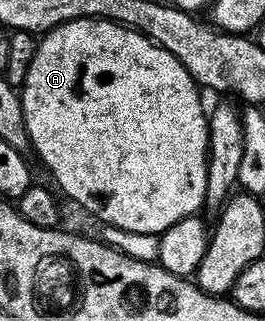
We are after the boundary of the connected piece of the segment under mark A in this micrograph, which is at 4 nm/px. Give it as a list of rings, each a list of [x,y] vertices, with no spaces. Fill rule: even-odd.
[[[75,20],[62,26],[52,28],[39,37],[34,54],[34,62],[30,62],[30,70],[26,70],[26,78],[20,92],[22,110],[26,118],[28,143],[31,151],[40,155],[42,163],[48,167],[50,175],[56,179],[55,187],[65,192],[80,208],[85,208],[92,216],[97,216],[101,225],[109,224],[118,230],[134,231],[137,234],[148,234],[159,237],[174,222],[187,216],[195,216],[205,207],[206,178],[208,164],[208,117],[206,104],[200,101],[201,89],[195,80],[162,46],[158,46],[148,36],[135,32],[124,24],[115,24],[109,20]]]

